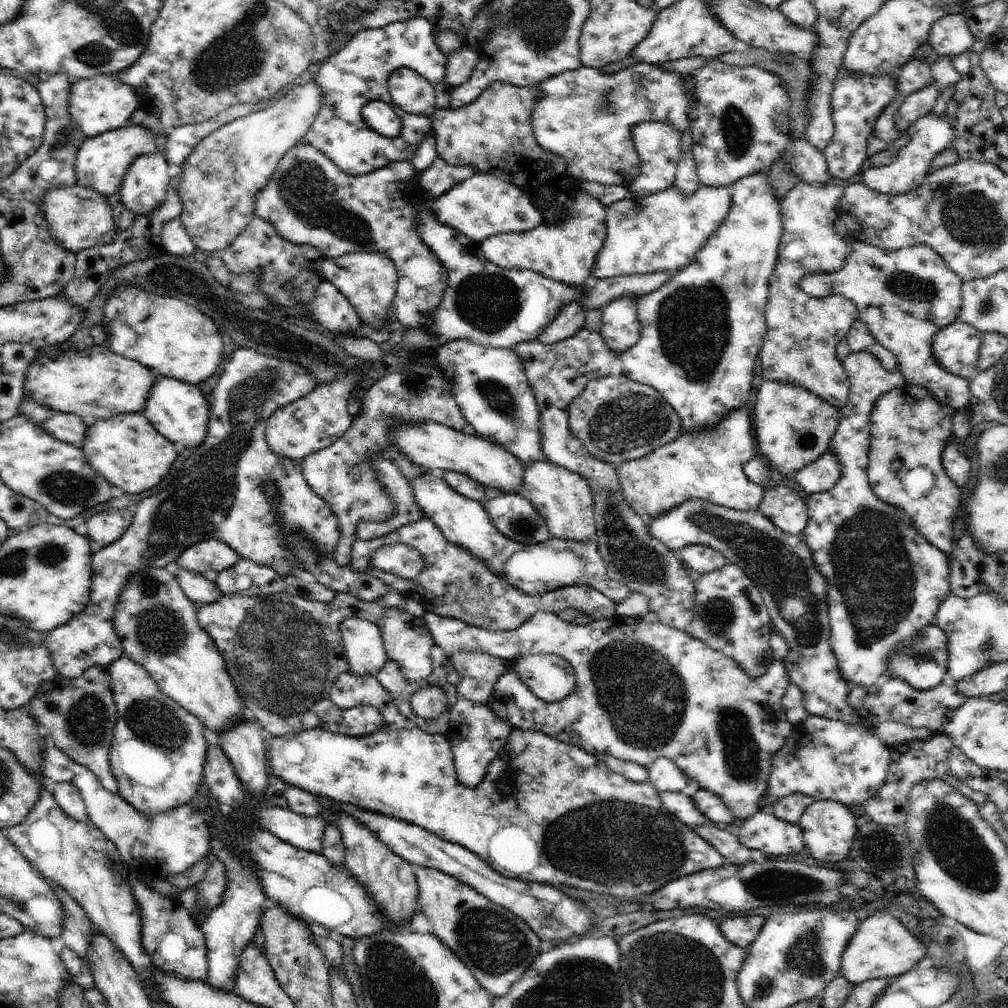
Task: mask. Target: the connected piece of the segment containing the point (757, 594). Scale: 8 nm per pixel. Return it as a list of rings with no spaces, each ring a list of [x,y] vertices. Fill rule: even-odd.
[[[726,564],[722,568],[700,575],[694,580],[694,608],[688,636],[705,642],[712,650],[722,652],[736,660],[750,678],[760,678],[775,661],[770,636],[773,622],[764,604],[762,594],[746,572],[736,565]]]

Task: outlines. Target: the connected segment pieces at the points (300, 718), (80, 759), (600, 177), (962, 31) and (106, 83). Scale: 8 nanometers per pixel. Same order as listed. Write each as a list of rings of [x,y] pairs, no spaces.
[[[391,590],[382,596],[378,602],[364,602],[352,594],[337,593],[328,603],[312,602],[304,597],[280,593],[274,596],[246,596],[222,595],[220,600],[201,606],[198,610],[198,624],[212,638],[220,656],[226,662],[228,674],[238,688],[240,700],[244,700],[246,715],[257,721],[261,728],[268,730],[272,736],[296,736],[302,730],[322,728],[326,732],[364,738],[373,732],[380,732],[385,726],[381,712],[368,705],[342,708],[330,696],[330,690],[338,675],[348,671],[348,658],[340,632],[340,623],[345,618],[358,617],[370,621],[375,625],[384,616],[386,608],[399,608],[410,612],[412,616],[424,618],[426,610],[423,605],[401,592]]]
[[[93,666],[78,678],[65,679],[64,676],[59,676],[45,682],[28,703],[28,708],[32,716],[36,716],[39,725],[42,725],[48,736],[53,739],[56,748],[70,760],[93,772],[106,790],[118,793],[118,783],[108,756],[117,720],[111,686],[108,667]]]
[[[636,63],[614,74],[604,74],[600,69],[582,66],[579,69],[553,76],[540,83],[542,98],[536,100],[532,110],[532,132],[544,150],[562,156],[568,164],[566,170],[577,180],[598,182],[606,186],[628,188],[642,168],[640,156],[635,149],[632,128],[648,121],[668,122],[686,134],[690,120],[690,108],[696,106],[696,71],[678,74],[664,70],[658,65]]]
[[[950,13],[939,18],[929,34],[928,43],[936,52],[954,57],[968,52],[975,40],[963,13]]]
[[[96,75],[89,79],[74,80],[68,90],[68,112],[86,138],[100,136],[127,124],[132,114],[140,109],[140,96],[128,84],[122,84],[112,75]]]

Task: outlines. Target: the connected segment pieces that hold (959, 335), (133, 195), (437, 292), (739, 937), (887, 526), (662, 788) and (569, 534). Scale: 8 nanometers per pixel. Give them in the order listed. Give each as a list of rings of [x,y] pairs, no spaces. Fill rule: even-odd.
[[[956,319],[932,338],[932,356],[936,364],[954,376],[974,380],[978,376],[978,354],[985,332]]]
[[[165,154],[138,156],[128,167],[120,186],[122,204],[136,217],[148,216],[162,206],[170,183]]]
[[[300,142],[294,148],[290,148],[278,163],[272,178],[257,196],[253,214],[272,224],[276,234],[280,234],[284,240],[298,246],[308,245],[318,248],[325,259],[359,252],[370,252],[370,254],[380,252],[388,256],[397,270],[396,296],[393,300],[396,318],[406,329],[423,329],[424,326],[432,326],[432,314],[442,304],[442,298],[448,288],[449,276],[446,268],[438,260],[438,256],[420,240],[420,234],[416,228],[420,204],[425,202],[426,198],[418,198],[416,206],[410,206],[406,214],[394,212],[390,206],[390,196],[400,190],[406,190],[414,182],[414,172],[416,172],[414,166],[409,161],[404,161],[392,162],[384,168],[362,176],[350,176],[350,174],[344,174],[332,160],[328,160],[328,156],[324,156],[310,144]]]
[[[740,916],[720,921],[720,932],[730,944],[746,949],[764,926],[764,916]]]
[[[868,350],[850,353],[843,362],[849,380],[849,400],[840,408],[839,425],[830,441],[832,454],[840,462],[840,480],[826,492],[808,495],[806,500],[807,524],[802,534],[812,551],[814,564],[824,576],[828,590],[828,616],[830,646],[836,656],[840,676],[850,686],[870,688],[884,678],[890,664],[890,652],[898,644],[912,642],[918,632],[932,624],[940,604],[948,598],[950,589],[949,555],[930,544],[908,522],[901,530],[894,530],[894,508],[882,502],[874,492],[867,477],[870,454],[870,412],[874,402],[883,394],[904,385],[899,370],[888,372],[874,354]]]
[[[666,757],[657,758],[648,769],[648,782],[660,792],[681,792],[687,785],[688,778],[680,768]]]
[[[548,460],[536,462],[526,467],[521,495],[536,508],[546,522],[546,528],[552,537],[584,542],[595,535],[597,528],[592,494],[590,494],[590,486],[580,474],[574,474]]]

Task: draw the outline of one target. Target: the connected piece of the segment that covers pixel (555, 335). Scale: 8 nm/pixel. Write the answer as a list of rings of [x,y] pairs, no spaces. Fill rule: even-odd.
[[[570,302],[560,310],[560,316],[540,333],[537,340],[542,344],[551,345],[562,342],[567,338],[576,336],[580,330],[584,330],[586,324],[587,312],[578,304],[578,302]]]

